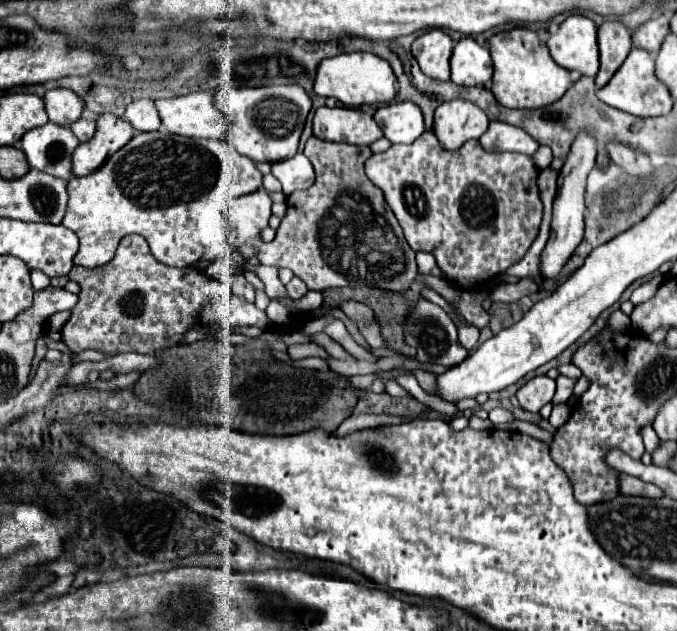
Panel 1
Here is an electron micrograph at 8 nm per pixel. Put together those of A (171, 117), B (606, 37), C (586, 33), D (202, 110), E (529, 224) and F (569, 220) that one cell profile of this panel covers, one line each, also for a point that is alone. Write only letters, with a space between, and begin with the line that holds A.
A D
B
C
E
F

